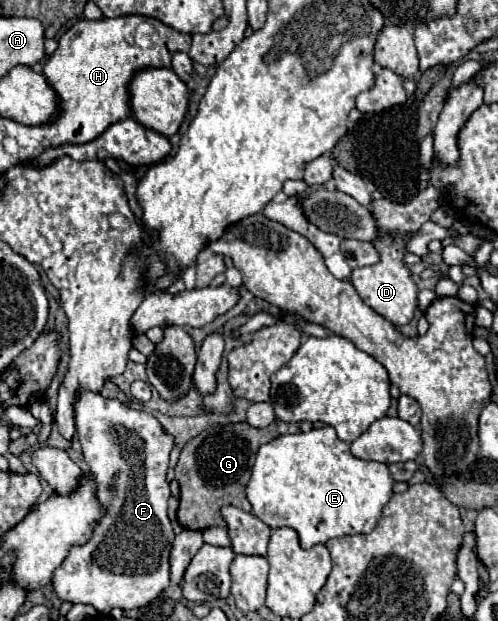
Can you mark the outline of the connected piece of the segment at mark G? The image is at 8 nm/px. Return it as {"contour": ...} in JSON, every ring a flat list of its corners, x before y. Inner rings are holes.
{"contour":[[275,419,265,429,251,427,249,423,235,423,235,425,215,425,195,439,191,439,177,461,175,467,175,479,181,487,181,499,177,509,177,519,181,527,185,529,197,529,203,531,207,527,223,527,225,519,219,515,225,505,239,507,247,513,251,513,251,503,245,497,245,487,251,477,251,469,255,463,255,455,261,445,269,443,271,439,287,433,289,425,281,419],[219,501,219,507,217,507]]}

